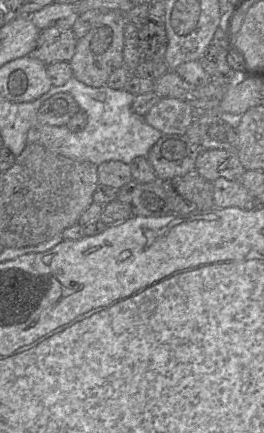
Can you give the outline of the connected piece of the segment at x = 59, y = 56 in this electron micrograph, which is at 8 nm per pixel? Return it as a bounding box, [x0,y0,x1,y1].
[28,27,78,65]

